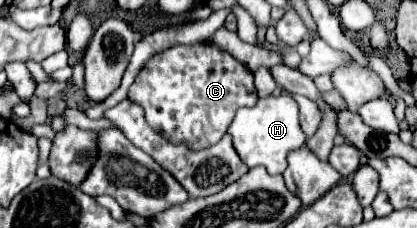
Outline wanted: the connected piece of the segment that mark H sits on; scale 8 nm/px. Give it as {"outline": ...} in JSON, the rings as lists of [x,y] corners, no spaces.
{"outline":[[[290,93],[272,95],[260,99],[254,107],[244,107],[236,113],[228,133],[232,135],[234,149],[248,167],[264,165],[270,175],[284,173],[288,153],[300,149],[306,143],[306,133],[300,127],[300,109]]]}

